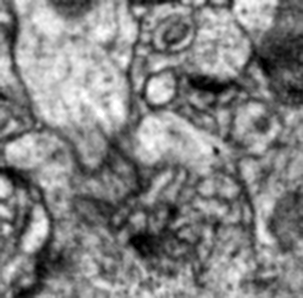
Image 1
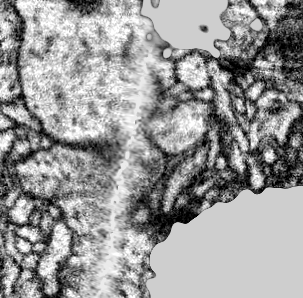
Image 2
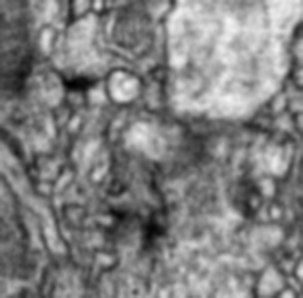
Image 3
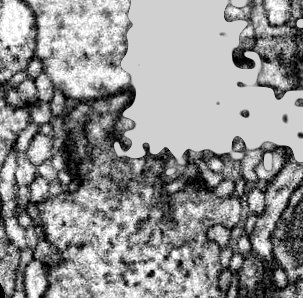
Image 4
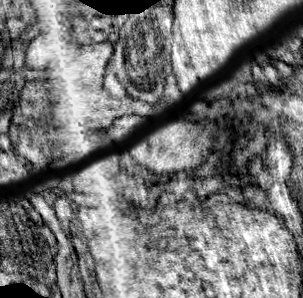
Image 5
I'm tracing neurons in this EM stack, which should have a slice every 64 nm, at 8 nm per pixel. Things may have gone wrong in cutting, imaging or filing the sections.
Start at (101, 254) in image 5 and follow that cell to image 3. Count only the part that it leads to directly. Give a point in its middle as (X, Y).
(104, 259)

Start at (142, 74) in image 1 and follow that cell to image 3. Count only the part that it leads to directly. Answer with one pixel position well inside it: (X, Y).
(154, 99)

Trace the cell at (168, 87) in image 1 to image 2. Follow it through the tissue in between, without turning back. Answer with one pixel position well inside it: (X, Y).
(193, 70)

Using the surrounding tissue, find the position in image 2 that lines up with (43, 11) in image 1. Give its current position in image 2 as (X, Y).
(52, 13)

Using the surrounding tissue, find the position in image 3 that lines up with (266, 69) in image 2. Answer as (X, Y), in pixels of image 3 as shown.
(45, 87)

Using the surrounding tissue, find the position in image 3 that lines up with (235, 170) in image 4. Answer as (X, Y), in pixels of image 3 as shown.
(83, 198)

